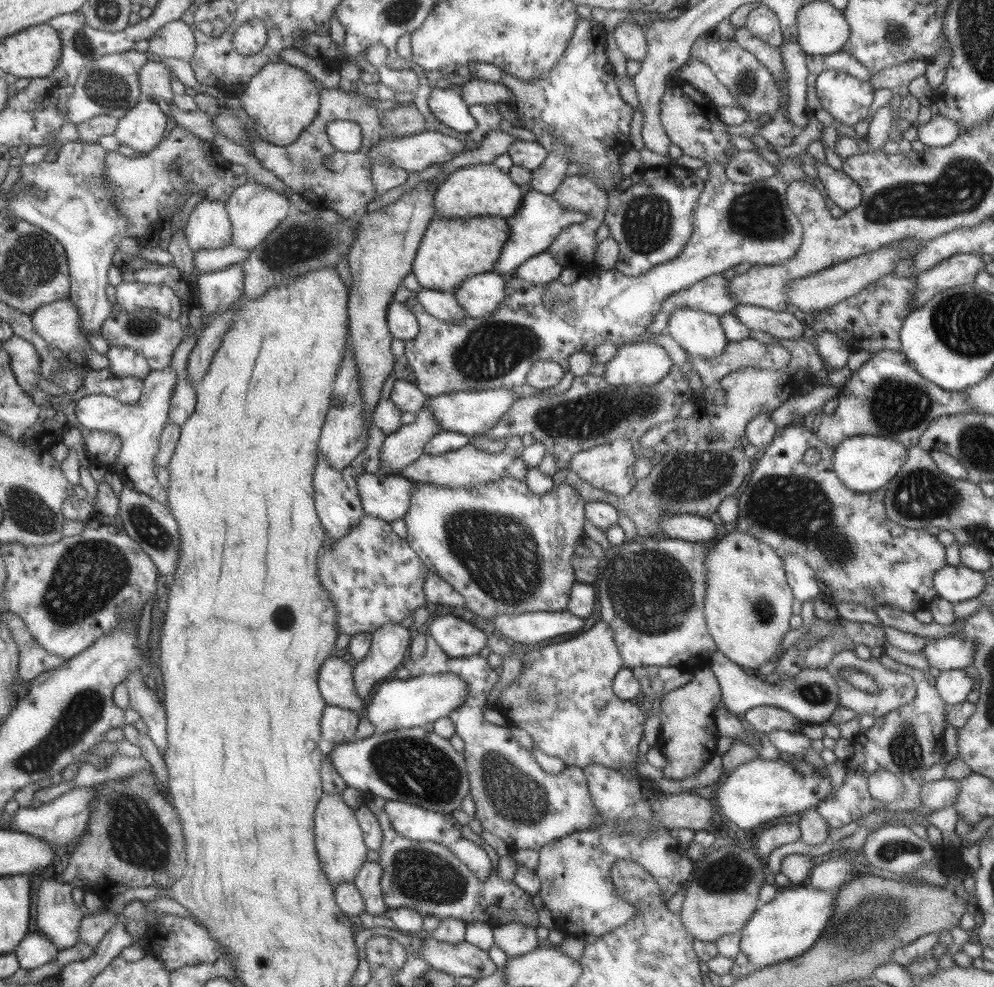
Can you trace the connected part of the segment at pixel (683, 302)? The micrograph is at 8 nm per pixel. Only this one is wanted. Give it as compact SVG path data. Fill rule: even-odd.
M721 273L712 274L665 298L661 310L655 315L647 331L651 334L665 332L667 317L677 307L692 308L720 317L731 312L737 305L738 302L728 293L728 280Z

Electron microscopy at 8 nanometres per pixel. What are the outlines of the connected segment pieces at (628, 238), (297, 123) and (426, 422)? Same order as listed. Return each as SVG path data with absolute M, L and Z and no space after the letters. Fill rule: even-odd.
M672 163L667 166L657 165L653 168L639 169L614 182L606 191L607 203L602 225L607 227L609 237L618 244L616 269L625 276L637 276L646 273L656 264L675 259L691 237L691 214L703 187L704 182L693 170Z
M285 61L265 63L249 80L243 92L237 95L241 110L243 110L252 126L254 136L259 136L269 144L275 146L287 146L299 137L299 134L311 125L317 115L319 107L320 90L315 88L315 84L309 74L303 69L293 66Z
M423 405L409 424L401 425L395 432L384 436L377 474L400 474L402 468L412 463L422 453L425 444L440 429L430 408Z

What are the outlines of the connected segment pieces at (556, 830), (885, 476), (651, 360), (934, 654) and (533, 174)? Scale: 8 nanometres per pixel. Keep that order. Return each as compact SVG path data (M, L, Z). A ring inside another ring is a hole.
M426 635L425 651L417 660L405 660L403 667L411 673L411 677L428 675L433 673L453 673L460 676L467 683L467 699L461 707L449 714L454 729L460 739L464 742L462 752L469 783L469 794L474 802L474 819L479 821L482 830L500 838L507 844L508 853L522 849L539 851L541 846L547 842L559 840L580 830L591 830L592 828L604 828L606 822L596 811L593 801L588 793L587 783L579 767L569 766L566 772L559 776L545 774L535 762L532 754L523 746L520 746L511 736L509 727L491 724L483 719L483 707L487 704L488 692L499 681L499 670L491 668L486 658L477 654L467 657L449 658L431 636Z
M855 435L843 439L832 453L833 472L838 479L855 492L871 492L886 486L887 482L897 474L899 467L908 457L908 448L893 440L873 435Z
M651 339L622 344L605 364L602 377L615 388L626 384L655 384L672 368L667 351Z
M945 636L937 640L928 640L924 647L928 666L940 671L963 670L972 665L975 656L975 646L965 636Z
M549 153L539 168L530 171L529 186L533 191L550 195L566 177L568 166L563 155Z

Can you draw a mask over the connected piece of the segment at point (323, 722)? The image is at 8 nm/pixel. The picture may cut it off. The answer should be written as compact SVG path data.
M327 705L319 721L320 736L333 744L354 740L359 721L352 711Z

